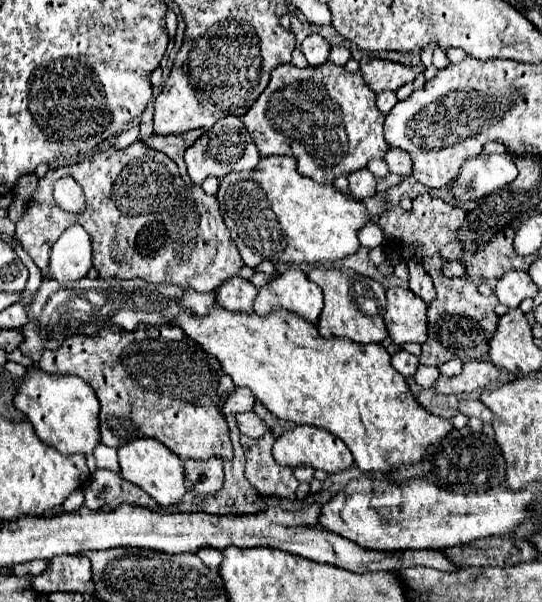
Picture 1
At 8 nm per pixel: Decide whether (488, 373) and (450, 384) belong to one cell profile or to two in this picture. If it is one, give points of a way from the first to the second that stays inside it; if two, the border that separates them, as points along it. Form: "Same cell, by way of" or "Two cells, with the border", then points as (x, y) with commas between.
Same cell, by way of (469, 374)

